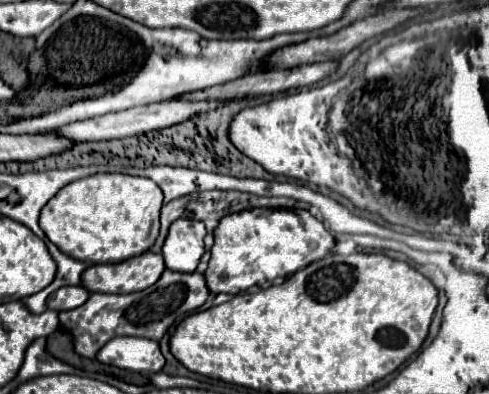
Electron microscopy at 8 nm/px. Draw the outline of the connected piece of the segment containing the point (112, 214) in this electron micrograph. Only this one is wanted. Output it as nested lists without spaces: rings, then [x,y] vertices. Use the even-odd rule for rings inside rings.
[[[97,173],[69,183],[45,209],[39,225],[57,249],[87,265],[121,263],[151,249],[159,235],[159,209],[163,193],[147,177]]]

